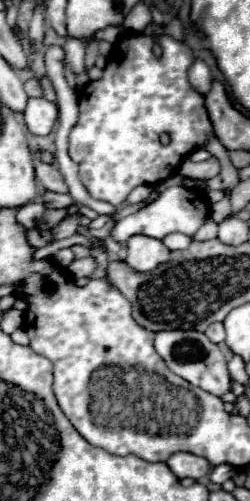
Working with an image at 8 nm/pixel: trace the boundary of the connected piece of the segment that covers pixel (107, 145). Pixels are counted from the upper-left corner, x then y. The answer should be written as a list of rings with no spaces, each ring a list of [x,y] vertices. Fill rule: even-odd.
[[[128,33],[120,37],[114,51],[110,53],[104,75],[80,89],[80,117],[70,131],[68,153],[72,161],[78,163],[80,181],[94,199],[120,205],[134,187],[162,183],[178,171],[184,157],[188,157],[196,147],[202,147],[206,137],[214,135],[204,97],[188,83],[188,67],[192,63],[192,49],[186,43],[172,39],[170,35]],[[154,43],[162,43],[162,57],[154,55]],[[160,133],[170,135],[168,145],[160,145]]]

